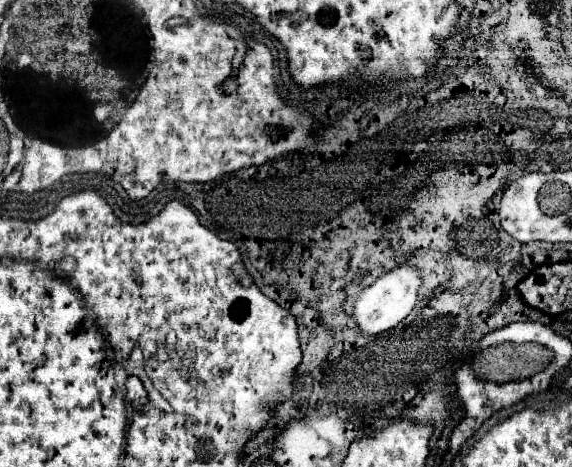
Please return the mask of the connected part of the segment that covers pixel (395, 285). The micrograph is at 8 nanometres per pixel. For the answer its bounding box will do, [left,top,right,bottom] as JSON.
[353,266,419,336]

